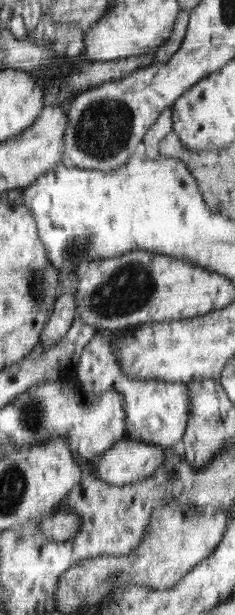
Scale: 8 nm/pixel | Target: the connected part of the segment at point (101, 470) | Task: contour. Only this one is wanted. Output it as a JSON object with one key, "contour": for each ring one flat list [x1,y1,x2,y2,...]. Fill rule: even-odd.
{"contour":[[125,438,110,451,87,461,94,464,96,477,110,486,120,486,152,477,163,460,164,449]]}

